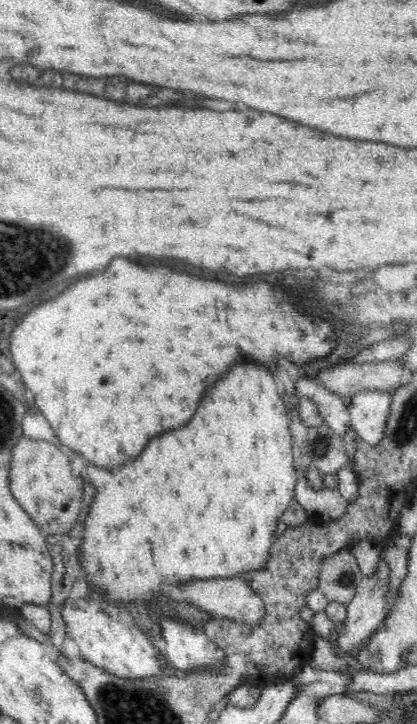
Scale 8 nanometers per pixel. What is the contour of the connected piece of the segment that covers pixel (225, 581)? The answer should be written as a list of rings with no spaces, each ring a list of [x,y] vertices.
[[[240,576],[234,578],[212,578],[212,580],[188,580],[179,586],[188,602],[207,611],[215,617],[225,617],[227,620],[257,623],[265,615],[265,604],[260,596]]]

